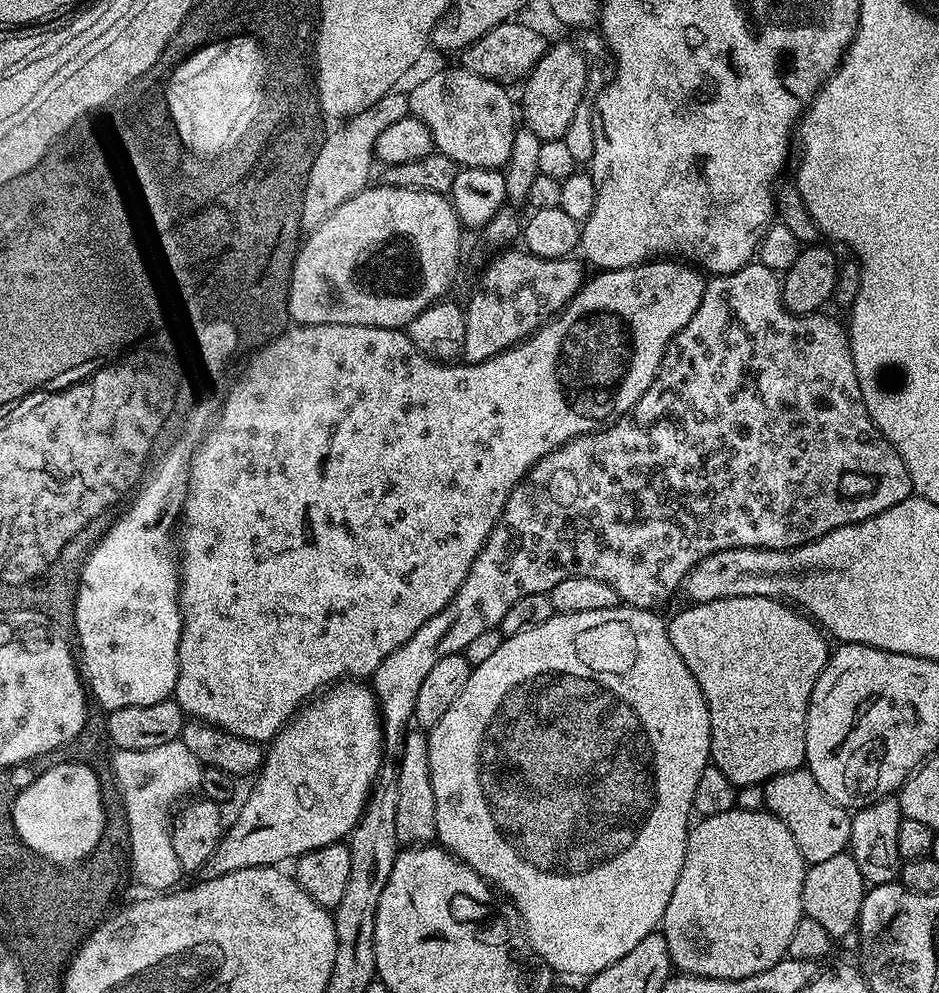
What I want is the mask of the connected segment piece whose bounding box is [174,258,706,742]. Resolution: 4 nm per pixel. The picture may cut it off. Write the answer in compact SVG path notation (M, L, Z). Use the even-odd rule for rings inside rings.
M657 258L647 264L635 264L632 268L618 268L615 270L600 270L595 273L597 276L587 281L584 287L574 299L564 307L563 312L551 317L537 332L533 332L526 340L520 341L515 348L507 348L504 352L499 352L494 358L483 360L477 364L467 362L441 362L431 360L416 348L408 348L408 344L400 344L396 352L396 360L400 360L400 368L416 368L416 376L348 376L348 372L336 372L336 368L352 368L352 360L360 360L356 352L352 352L352 332L332 332L325 324L302 324L289 327L283 334L271 340L263 348L259 349L251 357L252 365L248 368L248 373L244 376L244 388L236 388L228 396L228 405L224 408L224 413L220 416L220 425L210 433L208 438L208 460L220 460L220 464L204 464L204 472L196 472L196 476L188 474L188 495L184 501L184 511L182 513L182 527L178 532L178 552L182 557L182 571L180 573L180 613L184 616L184 629L180 635L180 665L178 666L178 678L176 679L176 690L174 699L179 704L181 710L189 717L203 720L205 724L215 724L218 728L225 728L230 734L241 736L247 740L257 742L271 742L283 730L285 724L301 711L309 703L310 698L315 697L321 690L337 682L360 682L365 678L371 678L382 666L382 662L398 646L405 644L408 639L434 614L438 614L452 601L456 591L466 582L466 574L470 574L470 566L474 566L474 558L482 550L482 546L490 538L494 526L500 520L500 515L504 509L504 503L510 498L510 494L523 480L524 475L532 468L532 465L553 452L555 448L561 448L566 442L570 442L579 436L585 436L588 432L599 432L601 428L619 420L626 415L632 407L646 394L650 382L658 374L658 366L664 357L664 351L668 343L679 334L682 326L694 318L694 310L702 302L702 294L706 283L705 277L701 275L695 267L684 262L677 262L672 258ZM220 472L232 472L228 480L220 476ZM256 472L256 492L240 492L240 488L232 488L232 484L248 484L248 476Z

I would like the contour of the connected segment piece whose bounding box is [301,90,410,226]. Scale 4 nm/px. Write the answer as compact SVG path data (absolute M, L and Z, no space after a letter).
M393 90L372 104L370 108L351 116L332 131L327 147L310 162L306 194L303 200L301 223L306 226L321 224L350 197L369 185L376 142L383 130L410 114L408 95Z

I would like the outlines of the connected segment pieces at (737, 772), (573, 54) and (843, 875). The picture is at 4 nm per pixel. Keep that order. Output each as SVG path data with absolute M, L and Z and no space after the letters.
M721 596L696 602L688 607L692 608L682 609L673 620L669 619L667 621L668 641L672 643L674 650L678 650L678 658L682 658L682 662L686 662L690 674L696 679L704 695L704 701L710 714L710 730L712 731L712 737L710 738L711 763L718 770L722 770L722 774L726 774L726 778L730 778L730 782L737 786L763 785L765 780L774 778L778 774L792 772L795 768L804 768L806 718L808 717L810 698L816 685L816 679L819 678L822 670L828 664L830 655L830 647L828 648L827 642L824 641L825 633L803 611L789 606L783 599L770 596Z
M553 43L546 51L538 63L532 67L526 79L523 81L524 87L524 108L522 104L522 120L526 123L527 131L534 133L539 140L563 140L564 135L570 127L570 122L574 119L580 104L585 103L585 90L587 82L589 61L584 61L584 56L572 44Z
M851 851L834 854L834 858L826 858L826 862L813 864L805 871L802 886L804 916L818 922L826 930L826 934L834 938L850 934L860 919L865 891L866 881L862 878L862 870L858 870L858 862L854 862Z

